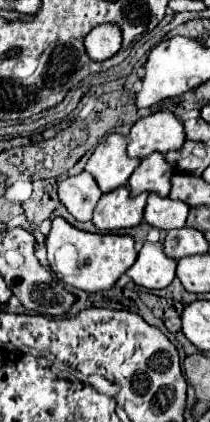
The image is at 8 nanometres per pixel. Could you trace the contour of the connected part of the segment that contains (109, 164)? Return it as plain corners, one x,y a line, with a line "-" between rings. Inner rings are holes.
109,134
93,150
85,170
93,174
101,192
125,186
133,170
141,164
141,158
127,156
127,136

